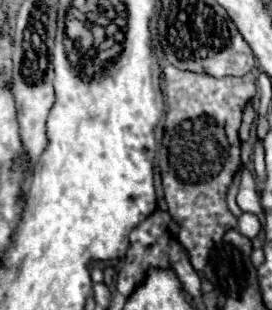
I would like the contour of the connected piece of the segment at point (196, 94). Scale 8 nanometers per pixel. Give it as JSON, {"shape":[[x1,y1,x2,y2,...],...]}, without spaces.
{"shape":[[174,66,164,68,164,82,166,82,166,142,162,142,162,154,166,160,162,160,162,186,164,186,164,198,168,204,168,212,178,224,178,240,180,244,190,252,190,262,194,268,202,268,206,264,206,256,222,238,222,234,228,228,236,226,236,216,230,214,226,208,226,192,232,184,234,174,240,168,240,138,238,130,242,124,242,110,244,106,256,96,256,76,224,76,224,78,212,78,206,74,194,74,194,72,182,72]]}

